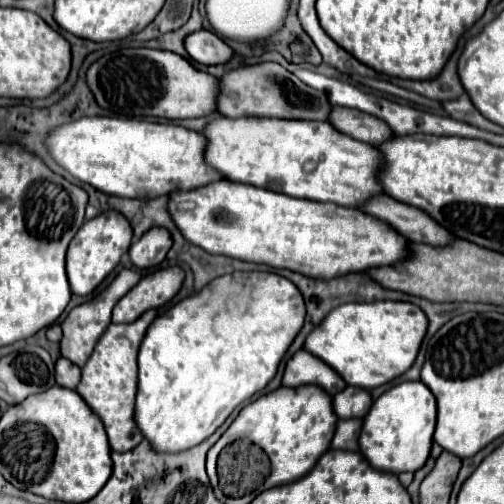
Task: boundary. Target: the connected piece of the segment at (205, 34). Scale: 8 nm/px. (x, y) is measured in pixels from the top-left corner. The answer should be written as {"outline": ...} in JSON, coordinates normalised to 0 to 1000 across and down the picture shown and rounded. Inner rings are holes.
{"outline":[[[387,62],[367,77],[371,105],[403,129],[442,129],[462,113],[462,97],[423,62]]]}

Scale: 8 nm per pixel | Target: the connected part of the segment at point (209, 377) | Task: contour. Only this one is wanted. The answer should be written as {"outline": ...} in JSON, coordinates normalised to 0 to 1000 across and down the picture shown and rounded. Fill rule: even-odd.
{"outline":[[[466,538],[458,546],[431,550],[431,554],[423,554],[423,562],[407,565],[395,581],[367,589],[363,597],[355,597],[351,605],[331,613],[323,625],[315,625],[292,653],[292,665],[276,692],[276,776],[272,776],[272,800],[268,800],[268,835],[272,835],[276,851],[284,855],[284,863],[300,875],[300,883],[308,883],[308,895],[339,895],[339,899],[367,895],[367,891],[395,883],[403,871],[411,871],[419,859],[427,859],[427,851],[462,819],[462,812],[470,804],[478,804],[482,796],[502,788],[546,748],[550,728],[554,728],[562,704],[569,700],[573,685],[597,657],[601,637],[605,637],[605,597],[601,597],[597,577],[573,554],[546,546],[546,542],[526,542],[526,538]]]}

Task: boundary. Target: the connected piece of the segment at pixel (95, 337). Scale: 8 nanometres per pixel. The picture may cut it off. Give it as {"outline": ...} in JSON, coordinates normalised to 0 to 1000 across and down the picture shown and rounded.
{"outline":[[[244,534],[244,538],[224,554],[224,562],[220,562],[212,573],[204,573],[204,577],[200,577],[196,585],[188,585],[181,597],[145,609],[145,613],[137,617],[137,625],[133,625],[133,629],[125,633],[125,641],[121,641],[121,649],[125,649],[121,704],[133,708],[137,716],[145,716],[149,724],[165,728],[169,716],[177,712],[177,704],[185,700],[188,681],[196,677],[196,669],[204,665],[204,657],[216,649],[216,641],[220,641],[220,617],[224,617],[228,601],[232,601],[256,573],[264,573],[264,569],[276,562],[276,554],[280,554],[280,542],[272,542],[272,538],[264,538],[264,534]]]}

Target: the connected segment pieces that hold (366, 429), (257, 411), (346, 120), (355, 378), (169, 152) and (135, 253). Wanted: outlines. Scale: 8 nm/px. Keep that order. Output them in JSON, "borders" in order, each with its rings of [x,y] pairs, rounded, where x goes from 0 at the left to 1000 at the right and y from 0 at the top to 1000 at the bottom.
{"borders":[[[[804,756],[764,776],[720,831],[720,855],[712,867],[716,899],[736,927],[772,938],[823,938],[835,931],[855,899],[863,855],[863,788],[835,756]]],[[[629,764],[597,768],[554,768],[530,784],[518,784],[510,796],[486,804],[454,851],[438,863],[438,875],[419,887],[415,899],[435,899],[446,879],[466,871],[498,871],[514,883],[538,911],[538,942],[522,958],[518,974],[577,958],[629,919],[629,911],[653,891],[665,859],[669,823],[657,808],[657,788]]],[[[661,212],[653,240],[665,256],[696,268],[700,276],[744,288],[744,292],[760,288],[764,280],[780,276],[780,268],[784,268],[764,240],[756,240],[732,224],[716,224],[716,220],[688,216],[688,212]]],[[[688,601],[657,617],[657,625],[613,661],[605,692],[657,724],[688,764],[740,772],[800,744],[823,720],[847,661],[847,641],[847,625],[819,601]]],[[[173,232],[105,256],[93,288],[105,315],[145,351],[228,391],[304,395],[347,379],[383,379],[446,355],[407,319],[411,276],[395,260],[343,244]]],[[[304,450],[272,482],[260,486],[256,494],[260,518],[276,534],[312,530],[327,514],[339,486],[343,486],[339,462],[327,450]]]]}

